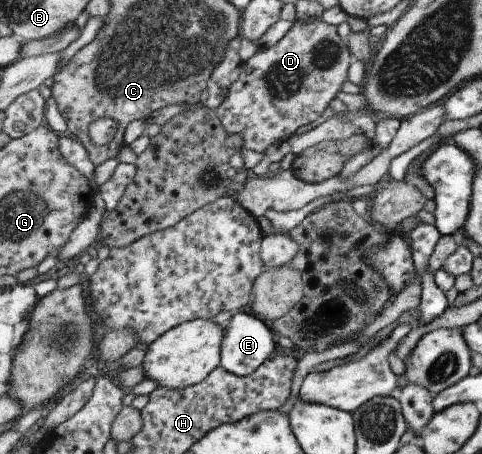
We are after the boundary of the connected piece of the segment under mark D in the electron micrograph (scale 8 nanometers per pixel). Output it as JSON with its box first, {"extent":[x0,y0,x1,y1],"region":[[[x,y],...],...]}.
{"extent":[216,19,354,153],"region":[[[320,19],[304,22],[303,20],[297,20],[297,22],[287,31],[285,36],[273,46],[264,48],[259,47],[255,54],[246,60],[242,65],[241,74],[238,81],[235,81],[228,89],[228,94],[223,103],[216,109],[220,121],[223,123],[224,129],[228,134],[237,133],[243,138],[243,145],[245,149],[264,153],[271,145],[278,142],[289,141],[294,136],[296,131],[302,127],[302,125],[308,125],[308,123],[314,123],[322,117],[322,113],[328,109],[328,105],[332,105],[332,99],[338,95],[338,91],[342,89],[342,83],[348,81],[350,74],[350,66],[354,57],[351,55],[351,49],[348,43],[344,43],[336,31],[335,25],[330,25]]]}

